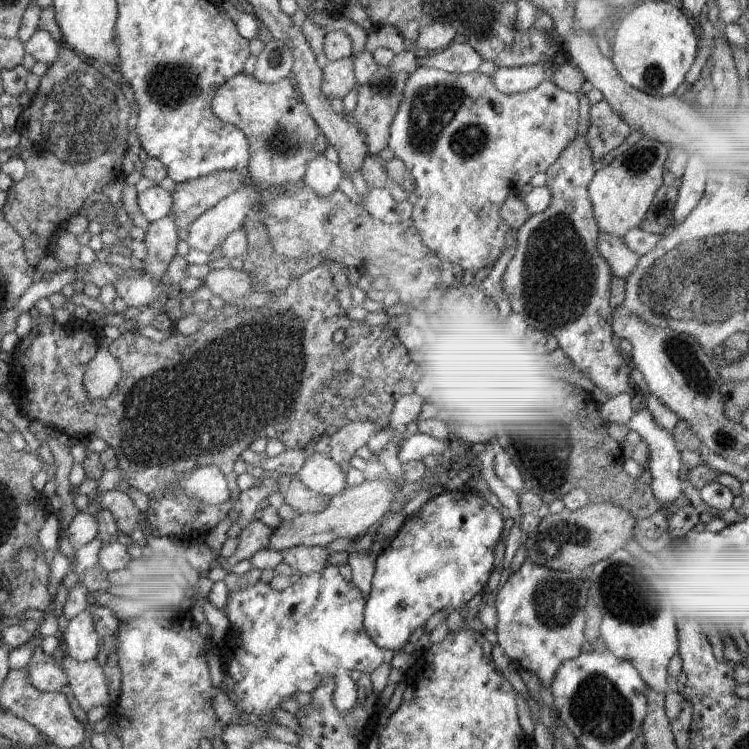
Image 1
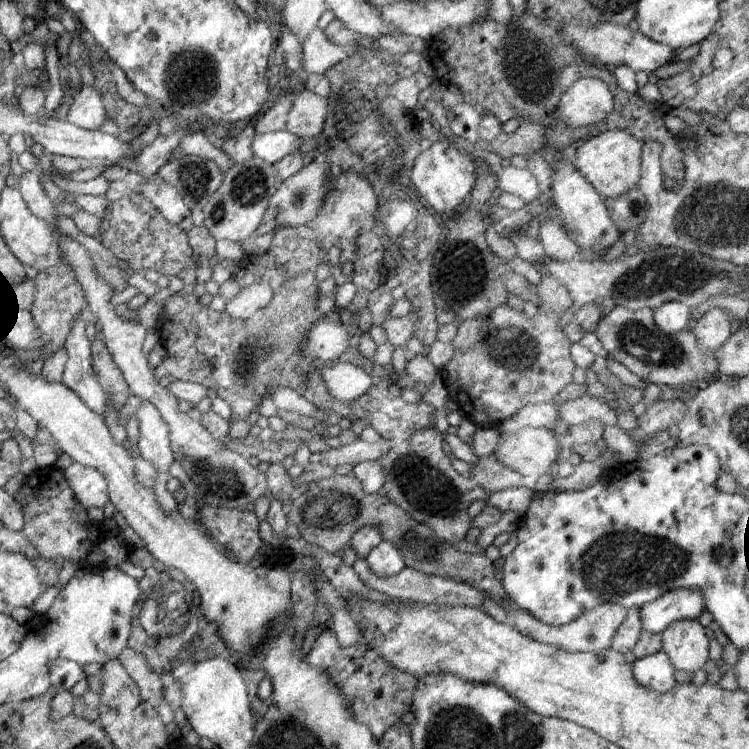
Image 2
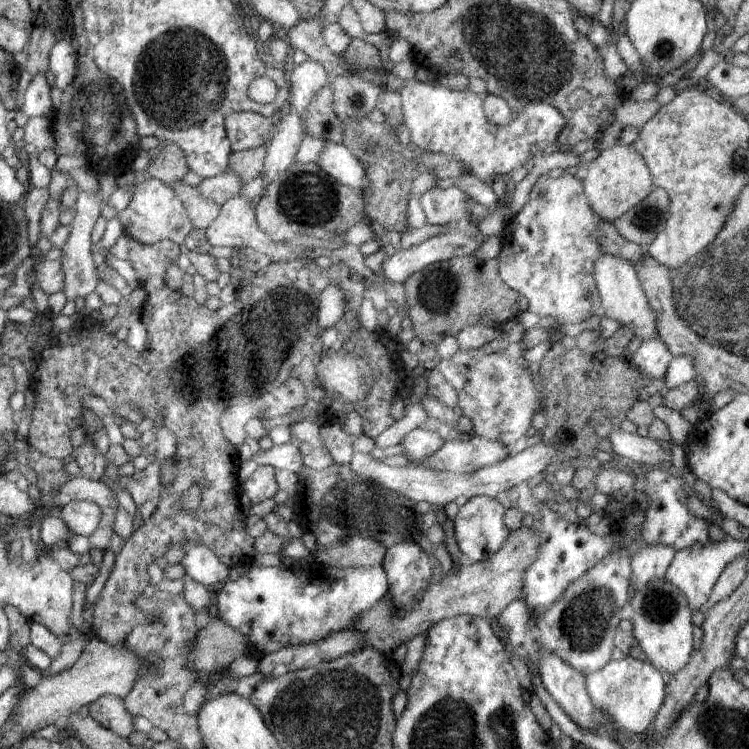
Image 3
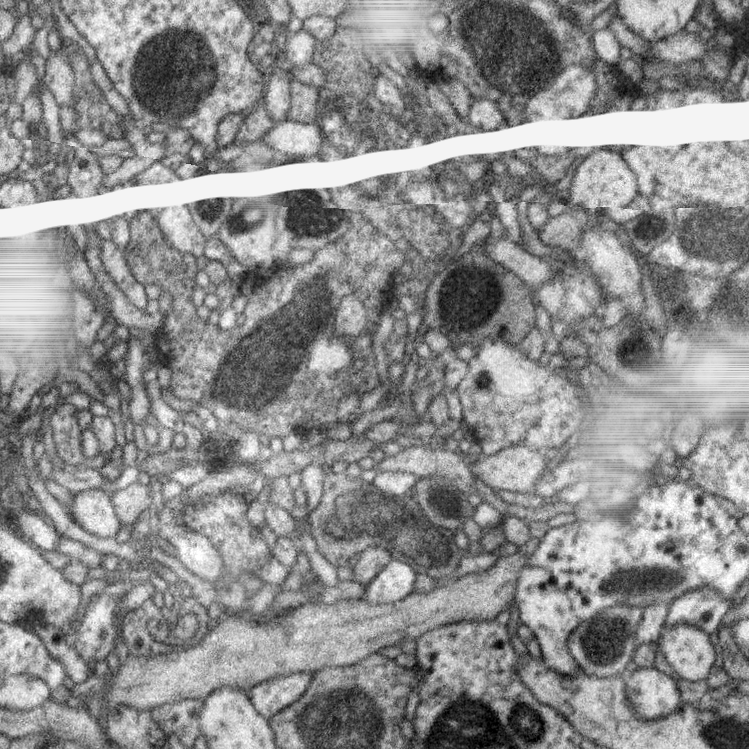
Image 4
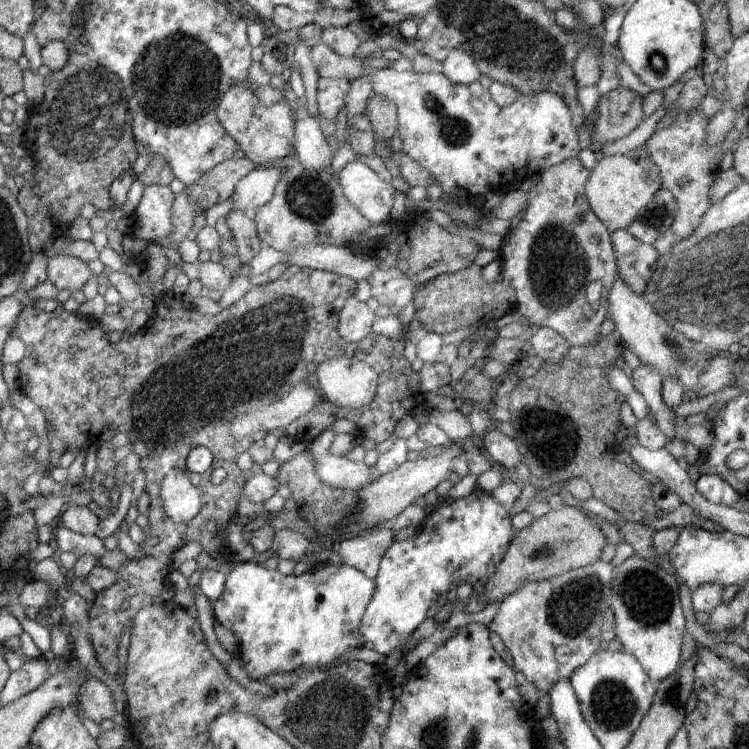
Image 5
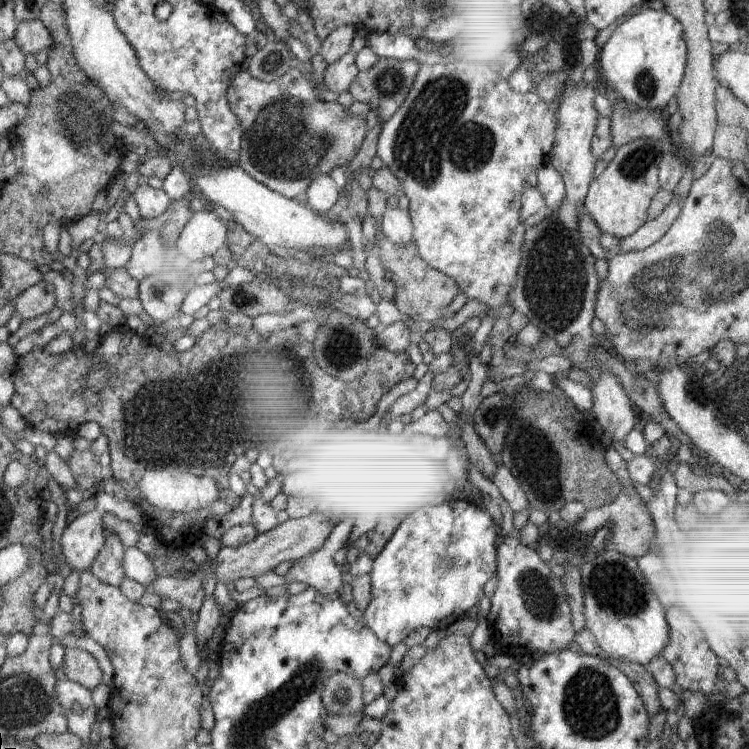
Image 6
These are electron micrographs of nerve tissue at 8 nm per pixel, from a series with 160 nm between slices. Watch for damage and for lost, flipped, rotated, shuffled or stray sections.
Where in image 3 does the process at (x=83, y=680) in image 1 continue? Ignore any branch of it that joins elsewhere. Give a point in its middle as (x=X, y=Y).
(x=111, y=712)

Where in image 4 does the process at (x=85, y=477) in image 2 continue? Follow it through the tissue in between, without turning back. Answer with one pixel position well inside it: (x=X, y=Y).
(x=93, y=509)

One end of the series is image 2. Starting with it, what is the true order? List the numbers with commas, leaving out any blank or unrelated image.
2, 4, 3, 5, 1, 6

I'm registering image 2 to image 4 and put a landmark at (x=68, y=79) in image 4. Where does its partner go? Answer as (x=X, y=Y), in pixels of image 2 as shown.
(x=80, y=82)

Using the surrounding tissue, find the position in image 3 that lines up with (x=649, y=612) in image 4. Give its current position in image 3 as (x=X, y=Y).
(x=636, y=596)

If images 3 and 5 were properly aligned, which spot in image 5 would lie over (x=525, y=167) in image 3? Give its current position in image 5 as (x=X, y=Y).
(x=525, y=167)

